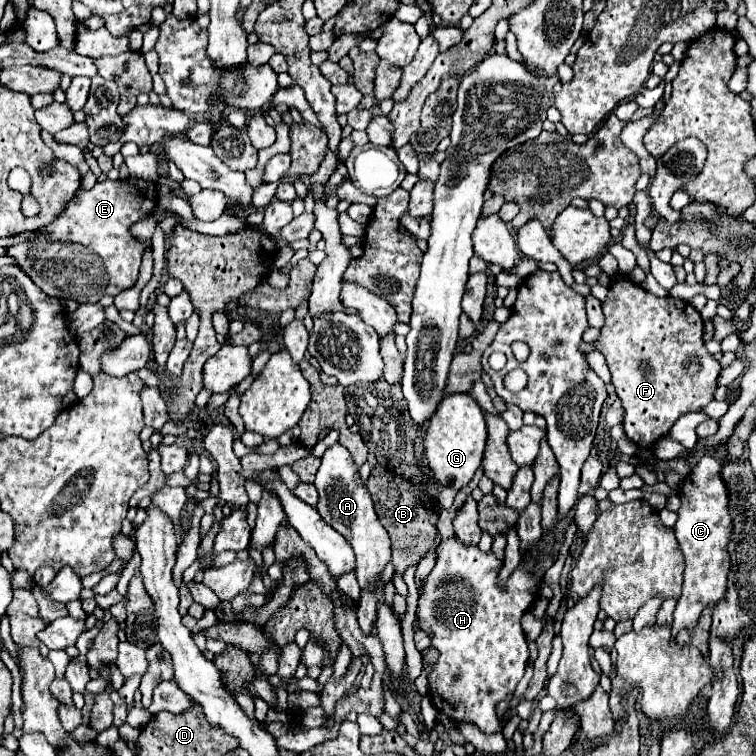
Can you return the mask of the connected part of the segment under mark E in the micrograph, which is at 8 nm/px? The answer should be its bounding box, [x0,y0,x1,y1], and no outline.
[7,179,157,303]

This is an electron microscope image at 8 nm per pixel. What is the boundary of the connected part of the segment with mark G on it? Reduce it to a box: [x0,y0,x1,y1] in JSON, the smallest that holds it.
[425,393,487,487]

